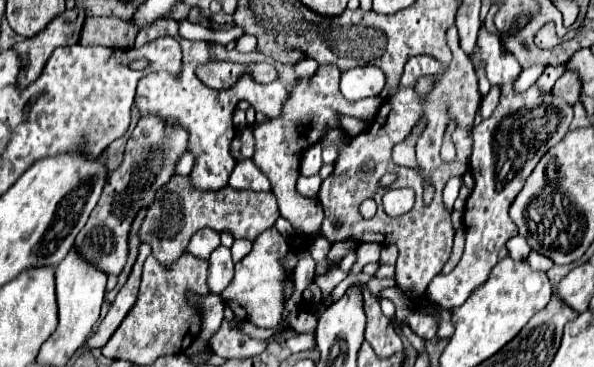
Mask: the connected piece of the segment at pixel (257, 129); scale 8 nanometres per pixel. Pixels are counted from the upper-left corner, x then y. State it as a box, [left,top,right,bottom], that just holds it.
[252,65,382,239]

